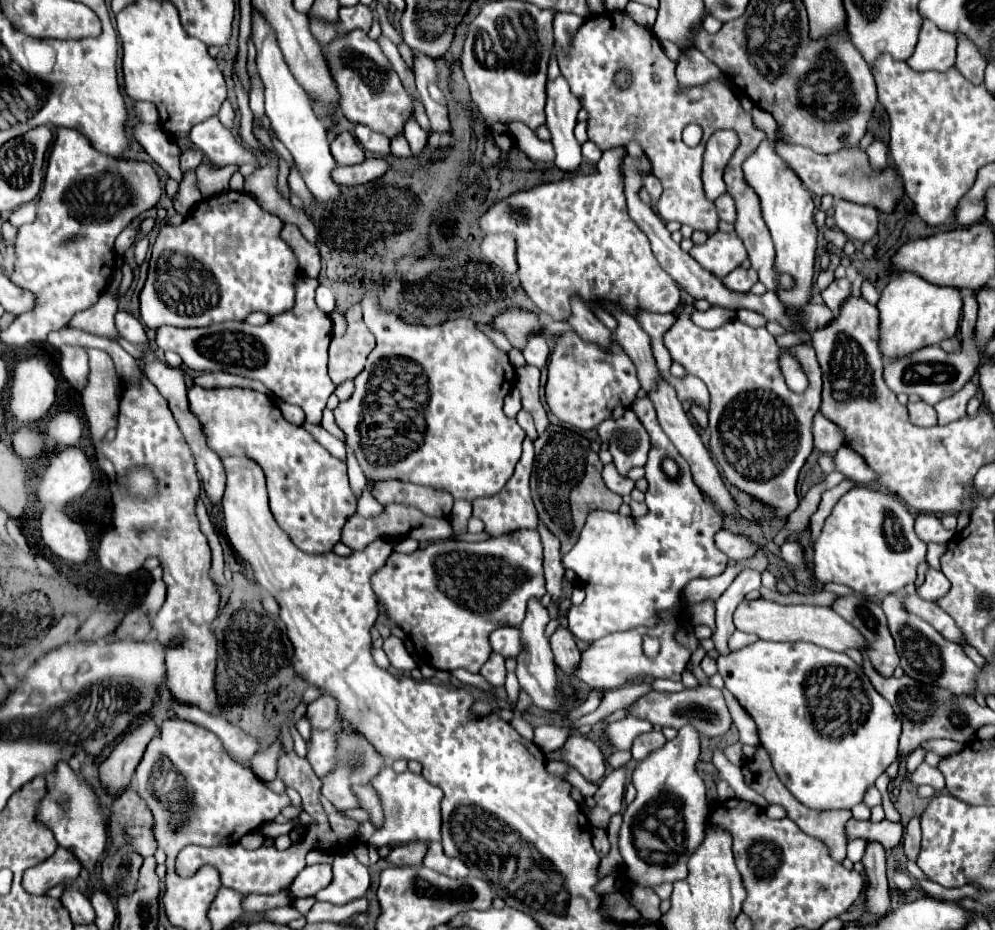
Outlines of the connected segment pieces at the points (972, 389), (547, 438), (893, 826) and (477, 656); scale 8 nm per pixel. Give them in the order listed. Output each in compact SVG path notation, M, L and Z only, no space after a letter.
M971 381L967 383L967 387L963 387L961 391L957 391L955 395L951 395L951 399L943 399L935 405L935 411L939 415L939 425L949 425L957 419L961 419L965 415L965 407L969 403L969 399L977 393L977 385L973 385Z
M551 425L535 441L535 467L531 475L531 495L539 513L539 519L561 539L561 553L567 553L579 539L585 519L595 509L617 511L621 497L609 491L601 477L601 461L597 457L600 444L587 441L583 435L559 425Z
M849 819L847 821L847 839L871 839L871 841L879 841L885 849L893 849L901 843L901 835L903 835L903 827L901 823L891 823L887 819L883 821L857 821L857 819Z
M519 529L511 535L487 539L481 543L449 539L431 543L425 549L417 549L413 553L393 551L387 563L375 571L375 577L371 577L371 587L389 623L403 629L403 633L417 647L417 655L423 663L441 671L455 671L461 667L471 673L479 673L491 655L487 641L489 633L501 625L519 627L519 623L525 619L527 601L531 597L541 599L545 595L541 563L543 547L539 533L535 529Z

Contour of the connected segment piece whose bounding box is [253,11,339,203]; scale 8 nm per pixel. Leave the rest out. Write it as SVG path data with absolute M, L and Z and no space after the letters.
M253 11L253 41L257 49L257 71L259 77L265 85L265 113L271 121L271 129L275 131L277 139L291 151L295 165L313 193L313 197L319 203L329 203L331 199L339 199L339 185L331 181L331 171L337 167L335 159L331 159L329 151L329 139L327 139L327 129L321 119L315 119L315 113L311 111L311 101L305 95L305 91L295 83L287 63L283 61L281 49L275 41L273 31L265 23L265 19Z

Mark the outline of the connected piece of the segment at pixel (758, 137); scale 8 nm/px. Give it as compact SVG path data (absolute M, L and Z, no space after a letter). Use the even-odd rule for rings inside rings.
M613 11L611 23L613 25L609 27L609 31L605 31L605 13L589 17L579 27L577 35L573 35L567 51L563 51L559 43L555 43L555 57L561 75L567 77L571 93L581 101L583 109L589 113L589 139L603 151L611 147L625 147L631 141L639 143L645 157L651 163L651 173L663 185L663 195L657 201L659 217L665 221L687 223L693 229L701 229L711 235L713 231L717 231L717 213L715 207L705 199L699 181L705 143L719 129L735 131L739 135L739 147L735 149L731 163L727 163L723 181L727 185L727 193L735 199L737 205L737 237L743 241L753 269L759 273L759 281L769 291L775 291L777 285L789 289L793 285L793 279L789 275L775 275L773 271L775 249L767 225L763 221L759 197L743 179L741 171L743 161L759 147L759 143L765 139L765 133L753 125L751 113L743 111L739 97L715 79L707 81L705 85L689 87L687 93L683 93L683 87L675 77L677 65L665 55L659 39L649 27L635 23L625 11ZM621 71L625 71L631 81L629 89L623 91L619 91L615 83L615 77ZM689 123L697 123L703 129L703 139L699 147L693 149L681 141L681 131Z

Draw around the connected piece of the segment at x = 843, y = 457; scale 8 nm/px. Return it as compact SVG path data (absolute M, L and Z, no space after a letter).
M845 445L835 453L835 463L837 463L837 471L841 471L845 477L855 479L857 483L867 483L867 485L877 483L875 471L869 471L863 457L859 453L853 453Z

